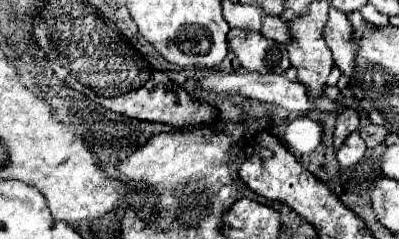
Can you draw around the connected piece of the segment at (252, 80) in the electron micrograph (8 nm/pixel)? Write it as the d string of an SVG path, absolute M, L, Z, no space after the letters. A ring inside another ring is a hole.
M213 72L213 74L205 74L199 84L207 90L215 90L219 94L243 94L247 98L255 98L259 102L271 102L277 104L289 112L297 112L297 114L305 114L311 110L319 110L319 112L337 112L343 110L335 100L327 98L327 96L319 96L317 100L311 100L309 92L305 90L305 86L301 86L301 82L289 82L285 78L285 74L255 74L255 72L245 72L245 74L225 74L225 72Z

